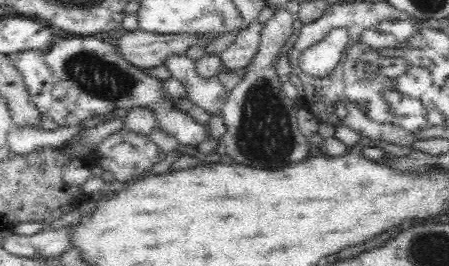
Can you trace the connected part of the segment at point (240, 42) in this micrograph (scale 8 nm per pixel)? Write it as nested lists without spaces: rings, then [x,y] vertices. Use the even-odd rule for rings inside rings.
[[[254,21],[248,28],[240,31],[232,45],[221,52],[221,64],[224,70],[234,71],[247,67],[260,45],[262,29],[264,25]]]

